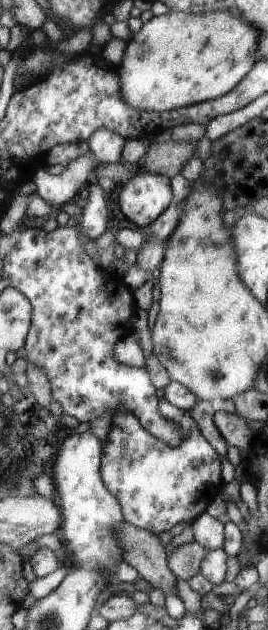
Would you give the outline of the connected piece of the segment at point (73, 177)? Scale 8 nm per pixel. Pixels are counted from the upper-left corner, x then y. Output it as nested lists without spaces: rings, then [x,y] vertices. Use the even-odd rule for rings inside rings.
[[[89,149],[89,152],[83,154],[81,158],[69,162],[60,175],[52,175],[43,170],[44,168],[39,168],[33,172],[31,178],[36,186],[35,193],[54,209],[60,209],[77,197],[78,188],[81,188],[87,180],[91,181],[99,164],[101,165],[101,162]]]

